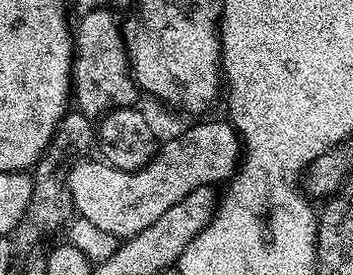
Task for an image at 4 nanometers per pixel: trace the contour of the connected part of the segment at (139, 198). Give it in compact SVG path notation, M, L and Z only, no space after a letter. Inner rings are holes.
M225 119L205 120L194 122L191 128L172 137L155 151L145 166L131 172L114 168L98 158L79 162L70 172L74 212L104 230L104 234L129 238L140 234L140 230L148 230L164 210L181 202L184 194L192 194L192 190L200 190L200 186L218 186L229 181L244 156L242 138Z

